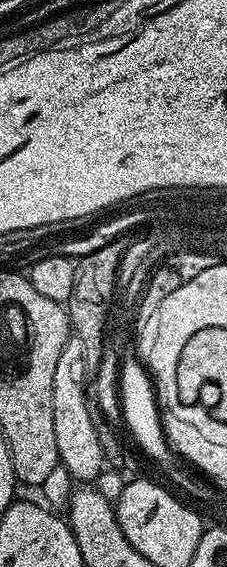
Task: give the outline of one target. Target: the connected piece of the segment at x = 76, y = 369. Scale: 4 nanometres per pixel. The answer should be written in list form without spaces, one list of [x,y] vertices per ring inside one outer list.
[[[69,337],[54,368],[54,437],[58,441],[58,457],[76,481],[96,481],[106,466],[102,441],[98,441],[96,419],[90,406],[90,357],[82,341]]]

